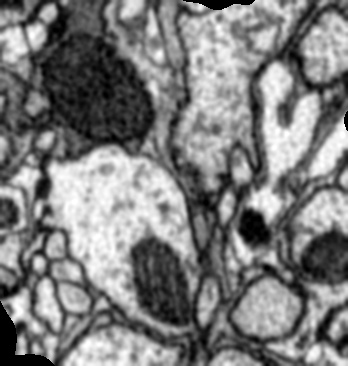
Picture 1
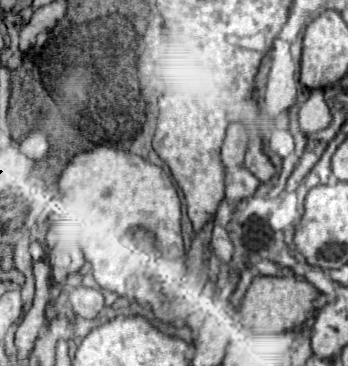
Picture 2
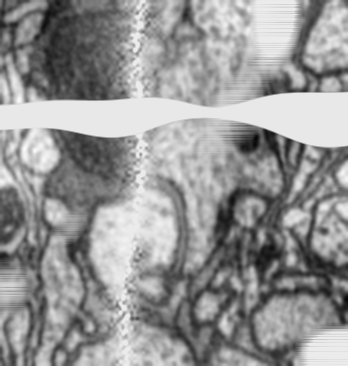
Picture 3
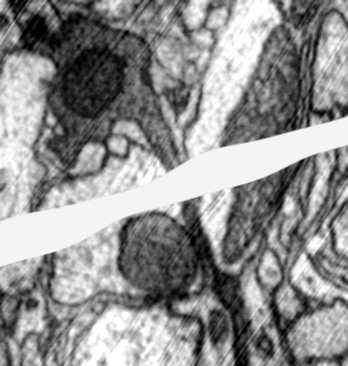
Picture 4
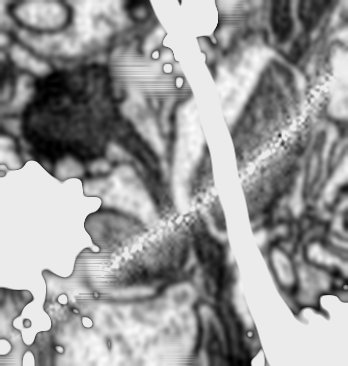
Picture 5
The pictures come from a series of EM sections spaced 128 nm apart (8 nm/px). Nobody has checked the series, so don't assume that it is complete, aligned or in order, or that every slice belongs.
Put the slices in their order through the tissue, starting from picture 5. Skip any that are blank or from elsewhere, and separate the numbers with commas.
5, 4, 3, 2, 1

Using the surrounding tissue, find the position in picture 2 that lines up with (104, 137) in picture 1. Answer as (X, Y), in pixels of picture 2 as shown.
(98, 132)

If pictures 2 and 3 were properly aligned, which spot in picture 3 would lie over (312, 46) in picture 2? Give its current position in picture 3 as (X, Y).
(318, 31)

